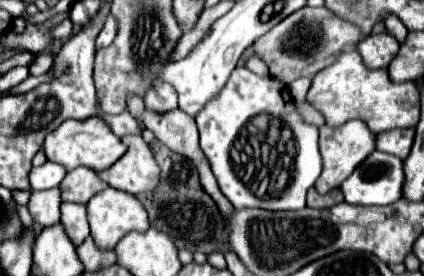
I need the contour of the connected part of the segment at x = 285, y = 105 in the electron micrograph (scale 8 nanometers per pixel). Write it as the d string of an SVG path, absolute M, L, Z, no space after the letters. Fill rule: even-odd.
M239 65L231 73L219 97L207 103L197 115L197 129L201 135L201 149L211 163L219 189L235 209L259 207L269 211L297 211L305 207L305 195L321 175L321 155L317 149L319 129L301 119L287 85L279 79L259 77Z

